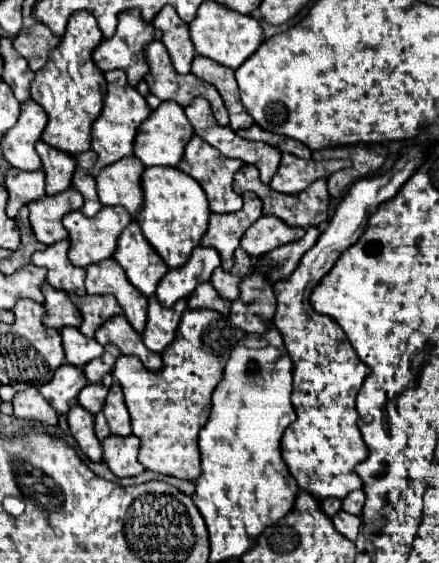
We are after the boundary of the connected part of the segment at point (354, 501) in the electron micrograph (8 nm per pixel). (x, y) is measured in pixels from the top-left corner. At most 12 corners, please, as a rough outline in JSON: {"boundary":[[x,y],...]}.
{"boundary":[[355,490],[345,496],[341,510],[361,516],[365,494]]}

